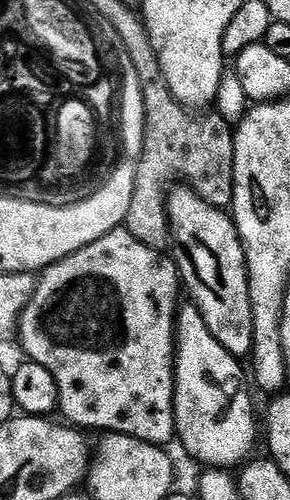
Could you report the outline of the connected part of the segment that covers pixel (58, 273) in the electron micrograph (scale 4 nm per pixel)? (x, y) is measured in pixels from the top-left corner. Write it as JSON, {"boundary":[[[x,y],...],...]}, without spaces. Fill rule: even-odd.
{"boundary":[[[119,228],[100,236],[92,244],[80,248],[74,254],[69,254],[59,262],[47,266],[45,270],[37,275],[38,287],[34,290],[32,300],[28,308],[24,308],[22,319],[18,322],[17,341],[22,341],[22,350],[25,357],[31,362],[40,364],[52,372],[58,389],[58,410],[61,417],[69,425],[81,428],[83,431],[102,430],[106,434],[123,434],[132,436],[141,442],[147,442],[153,446],[165,447],[166,442],[174,442],[176,438],[176,427],[174,425],[174,323],[176,313],[180,306],[178,302],[178,290],[180,294],[180,275],[178,263],[173,257],[167,256],[160,250],[148,248],[148,244],[140,244],[136,236],[125,228]],[[86,310],[91,310],[90,318]]]}

